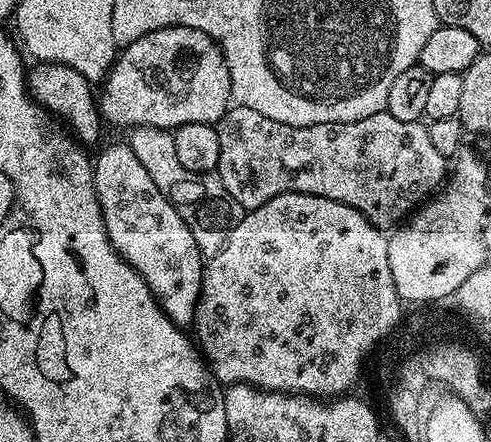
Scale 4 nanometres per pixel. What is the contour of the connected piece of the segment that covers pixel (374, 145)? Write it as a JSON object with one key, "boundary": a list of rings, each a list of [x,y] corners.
{"boundary":[[[231,106],[217,127],[221,142],[217,175],[243,210],[261,206],[286,192],[300,192],[353,206],[369,223],[391,230],[407,220],[444,183],[449,172],[448,157],[435,149],[420,121],[401,122],[386,110],[344,124],[289,126],[285,122],[273,122],[273,118],[257,114],[257,110]]]}

